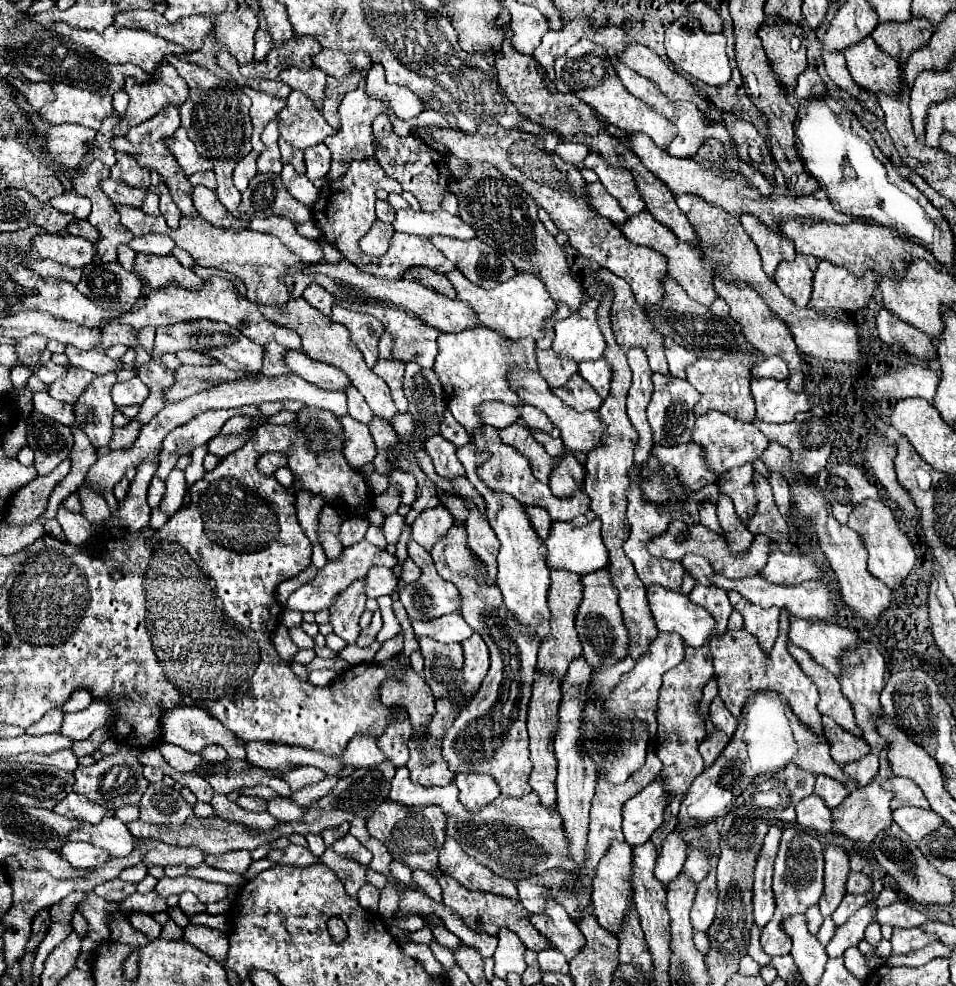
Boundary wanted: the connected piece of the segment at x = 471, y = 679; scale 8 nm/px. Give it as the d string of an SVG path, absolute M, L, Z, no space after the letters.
M473 633L467 641L463 641L463 651L465 651L465 667L463 667L465 681L461 689L465 695L473 695L481 687L481 681L489 671L489 649L479 637L479 633Z

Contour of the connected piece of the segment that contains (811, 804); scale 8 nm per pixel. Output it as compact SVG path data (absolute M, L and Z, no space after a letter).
M809 795L803 801L799 801L799 805L795 805L795 813L797 813L797 825L803 829L827 833L833 825L831 809L827 809L827 805L817 795Z

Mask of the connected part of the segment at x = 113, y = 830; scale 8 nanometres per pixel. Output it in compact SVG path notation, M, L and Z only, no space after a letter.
M103 817L103 821L97 825L81 821L79 829L71 833L69 841L87 841L91 845L107 849L113 857L125 857L135 847L133 835L117 817Z

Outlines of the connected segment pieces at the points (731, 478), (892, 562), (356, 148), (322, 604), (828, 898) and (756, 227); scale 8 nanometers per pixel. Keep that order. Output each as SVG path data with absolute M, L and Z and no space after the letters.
M743 465L729 469L721 479L719 479L719 491L725 493L733 505L737 517L747 525L747 517L755 513L757 499L753 484L753 465Z
M867 499L863 503L859 503L851 515L849 515L849 523L847 523L853 531L857 531L863 539L863 545L869 553L867 559L867 567L869 573L873 577L877 577L879 581L883 581L889 589L897 589L901 587L901 583L907 579L907 575L911 573L915 561L917 561L917 553L915 547L911 545L911 541L907 537L903 537L891 509L883 503L883 501L873 501Z
M365 81L359 83L359 87L355 91L349 91L345 93L343 101L341 101L341 107L339 107L339 117L341 117L341 129L333 135L333 137L327 137L323 143L331 149L331 169L327 173L327 179L339 179L349 163L355 159L363 159L366 157L373 157L375 155L375 137L373 137L373 119L379 115L379 113L391 113L389 107L375 99L375 97L369 97L365 93Z
M365 539L359 541L359 543L353 543L349 547L343 547L343 557L339 557L335 561L327 561L327 565L317 571L313 581L305 583L295 593L291 593L291 597L287 599L287 609L299 611L299 613L305 613L305 611L313 611L315 613L315 611L321 611L321 609L329 609L329 605L335 601L335 597L343 589L347 589L347 585L351 585L351 581L361 579L361 577L367 575L367 569L371 569L371 565L395 567L395 563L397 563L397 559L391 553L367 543Z
M825 847L825 891L819 899L823 917L829 917L845 897L845 883L849 873L849 855L841 847Z
M741 215L739 221L747 229L747 235L755 241L755 245L761 253L763 271L767 273L767 277L773 279L779 261L793 261L795 259L795 255L797 255L795 245L787 237L771 231L753 215Z

